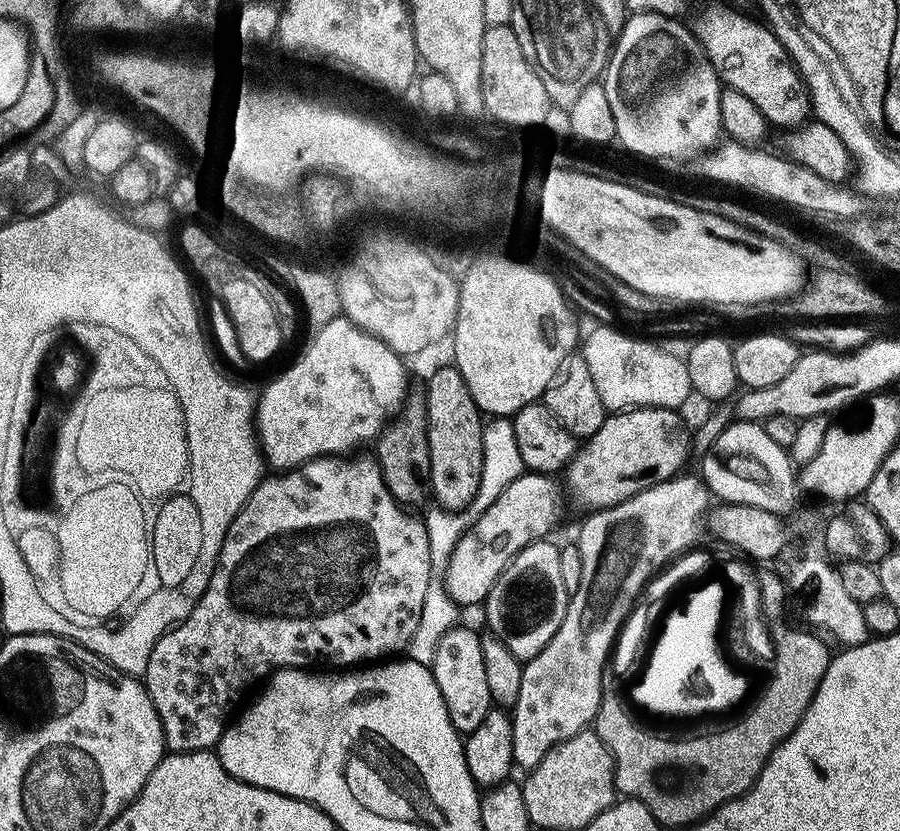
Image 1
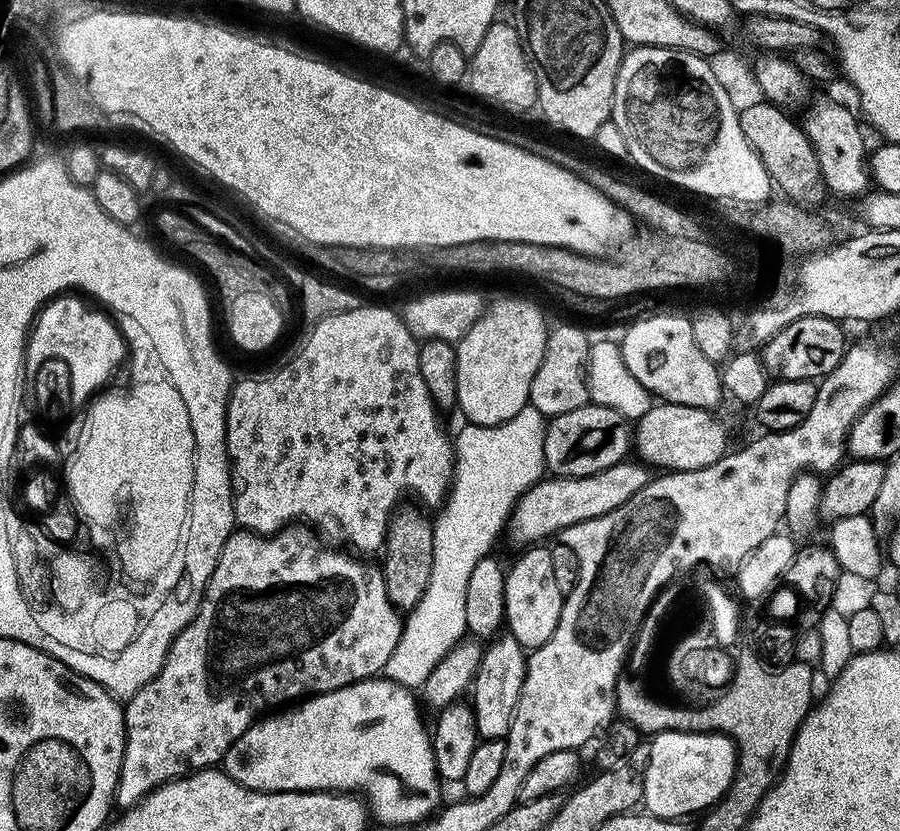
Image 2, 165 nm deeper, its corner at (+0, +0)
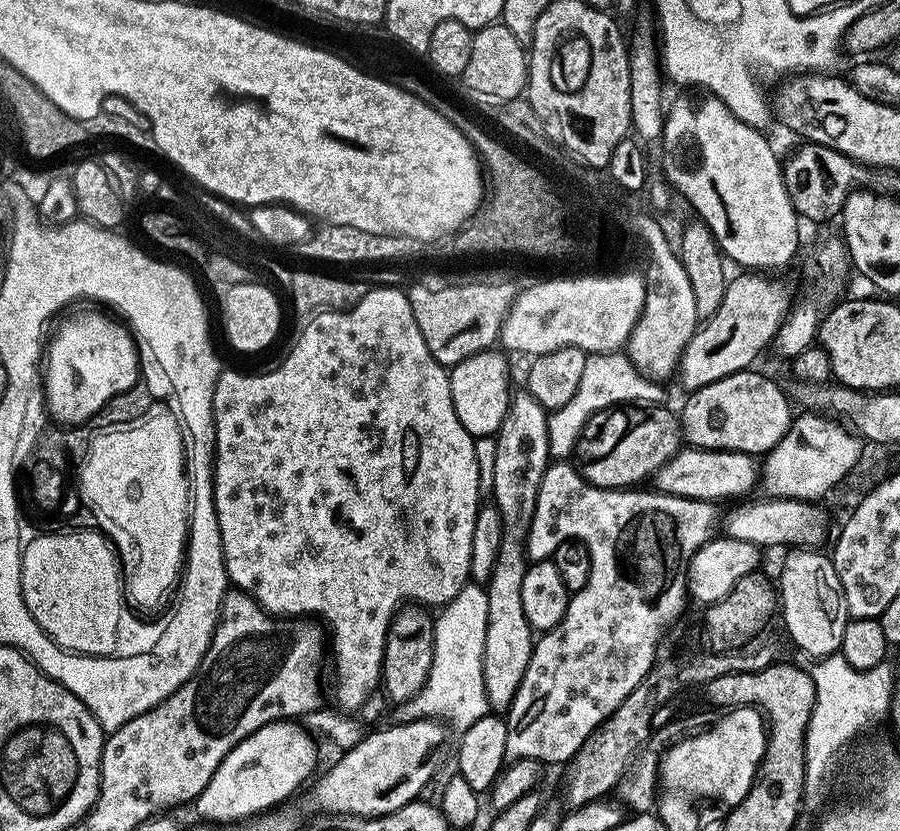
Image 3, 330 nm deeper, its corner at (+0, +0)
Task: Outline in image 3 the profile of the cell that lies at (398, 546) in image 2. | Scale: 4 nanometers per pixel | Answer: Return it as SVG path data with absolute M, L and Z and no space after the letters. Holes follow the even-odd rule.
M405 606L392 617L384 639L382 692L393 705L405 704L423 688L434 659L434 616L427 607Z

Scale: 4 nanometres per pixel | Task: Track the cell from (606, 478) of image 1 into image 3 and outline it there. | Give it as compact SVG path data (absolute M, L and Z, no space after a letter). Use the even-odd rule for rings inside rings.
M745 370L718 378L718 382L710 382L689 395L692 397L678 415L683 437L691 447L767 454L778 446L793 424L793 405L770 377L756 371Z

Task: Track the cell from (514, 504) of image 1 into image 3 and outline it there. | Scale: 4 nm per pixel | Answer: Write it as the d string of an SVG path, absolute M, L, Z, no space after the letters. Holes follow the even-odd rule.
M691 446L683 447L676 453L676 457L670 462L666 462L654 477L655 491L666 496L684 496L688 500L711 500L721 502L720 500L732 500L735 496L744 498L752 487L758 484L758 464L756 464L751 455L747 452L721 452L714 448L694 448Z

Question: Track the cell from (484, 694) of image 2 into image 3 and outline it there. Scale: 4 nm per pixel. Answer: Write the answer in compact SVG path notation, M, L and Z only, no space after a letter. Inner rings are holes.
M520 390L513 395L508 404L508 413L502 426L496 431L494 443L496 449L492 452L492 494L498 511L501 512L501 522L504 527L504 539L498 550L497 562L490 578L486 582L489 596L489 624L486 626L486 640L482 674L485 676L485 694L489 709L504 710L511 705L518 686L524 677L526 666L532 657L534 629L526 622L526 610L522 610L522 578L530 563L526 555L526 544L521 539L528 523L534 518L534 506L538 500L538 486L542 486L542 474L550 466L550 438L547 437L547 422L549 413L534 399L527 390Z

